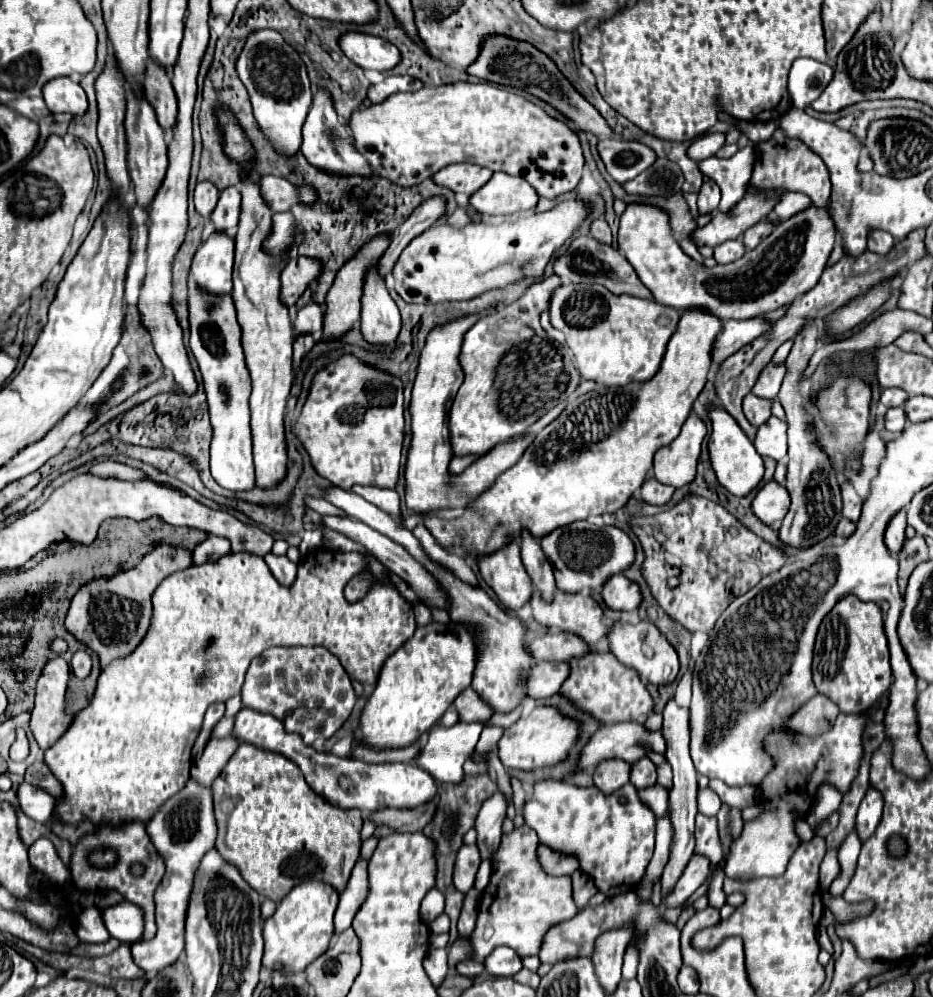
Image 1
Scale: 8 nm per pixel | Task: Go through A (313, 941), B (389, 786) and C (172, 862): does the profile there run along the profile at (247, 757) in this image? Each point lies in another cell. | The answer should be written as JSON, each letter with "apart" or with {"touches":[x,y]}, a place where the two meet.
{"A":{"touches":[312,880]},"B":{"touches":[303,775]},"C":{"touches":[214,815]}}

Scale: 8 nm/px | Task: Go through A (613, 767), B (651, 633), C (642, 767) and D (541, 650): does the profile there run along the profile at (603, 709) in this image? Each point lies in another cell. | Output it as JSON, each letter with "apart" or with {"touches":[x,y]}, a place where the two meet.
{"A":"apart","B":{"touches":[624,664]},"C":"apart","D":{"touches":[582,656]}}

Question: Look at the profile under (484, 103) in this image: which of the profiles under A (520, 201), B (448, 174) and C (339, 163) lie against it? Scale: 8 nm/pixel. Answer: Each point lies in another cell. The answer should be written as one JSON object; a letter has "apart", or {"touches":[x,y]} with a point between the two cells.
{"A":{"touches":[522,178]},"B":{"touches":[463,162]},"C":{"touches":[357,150]}}

